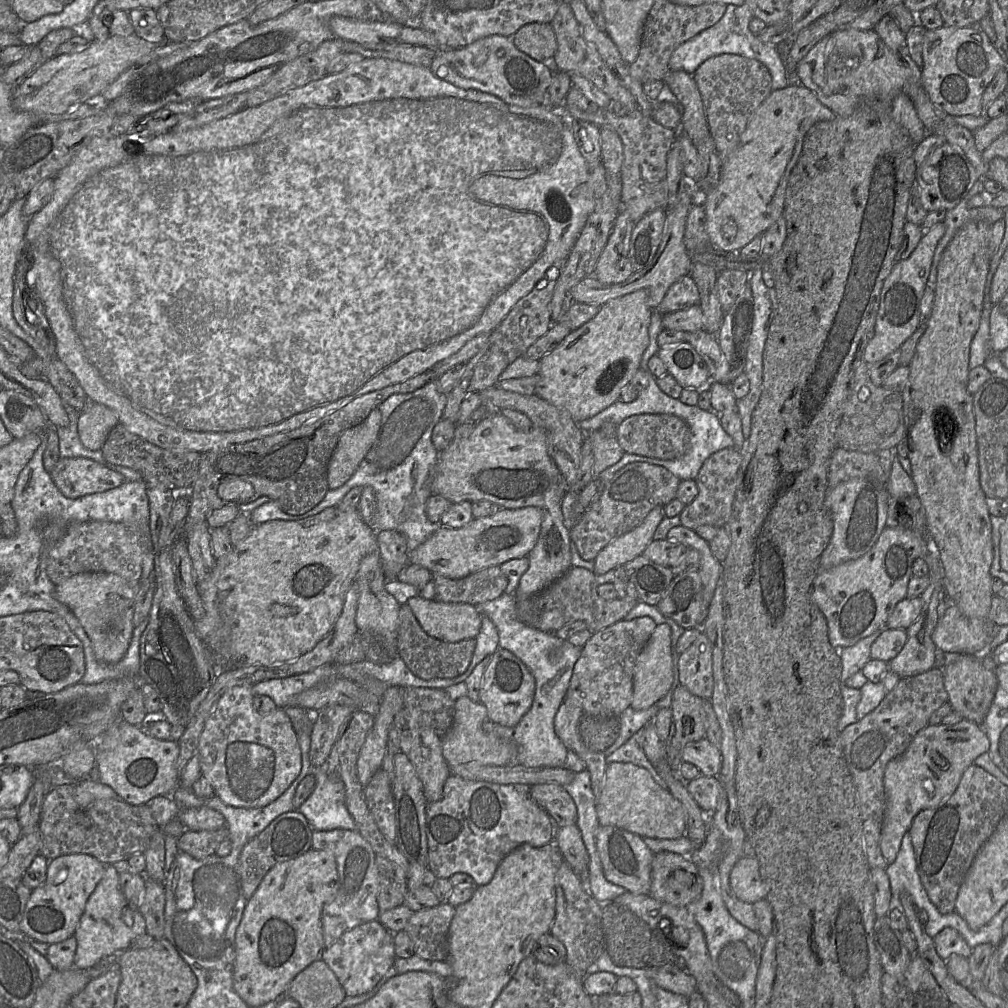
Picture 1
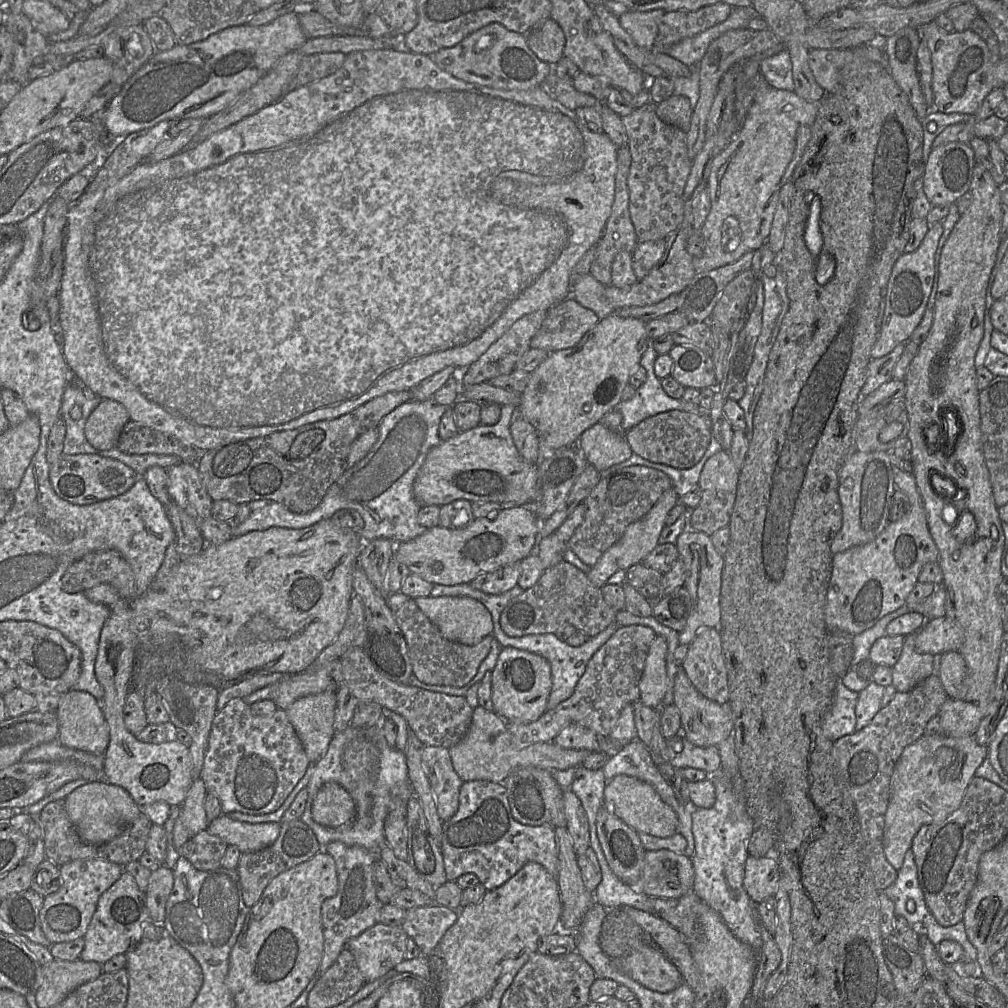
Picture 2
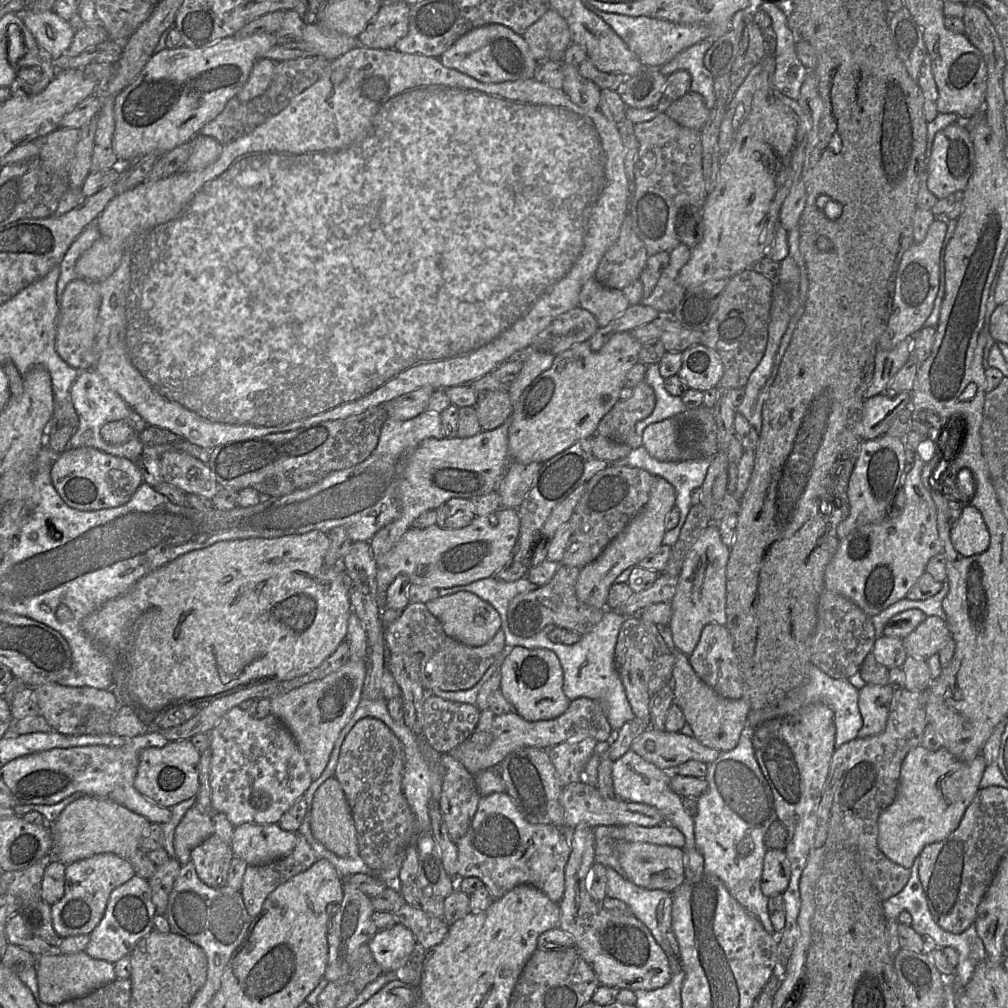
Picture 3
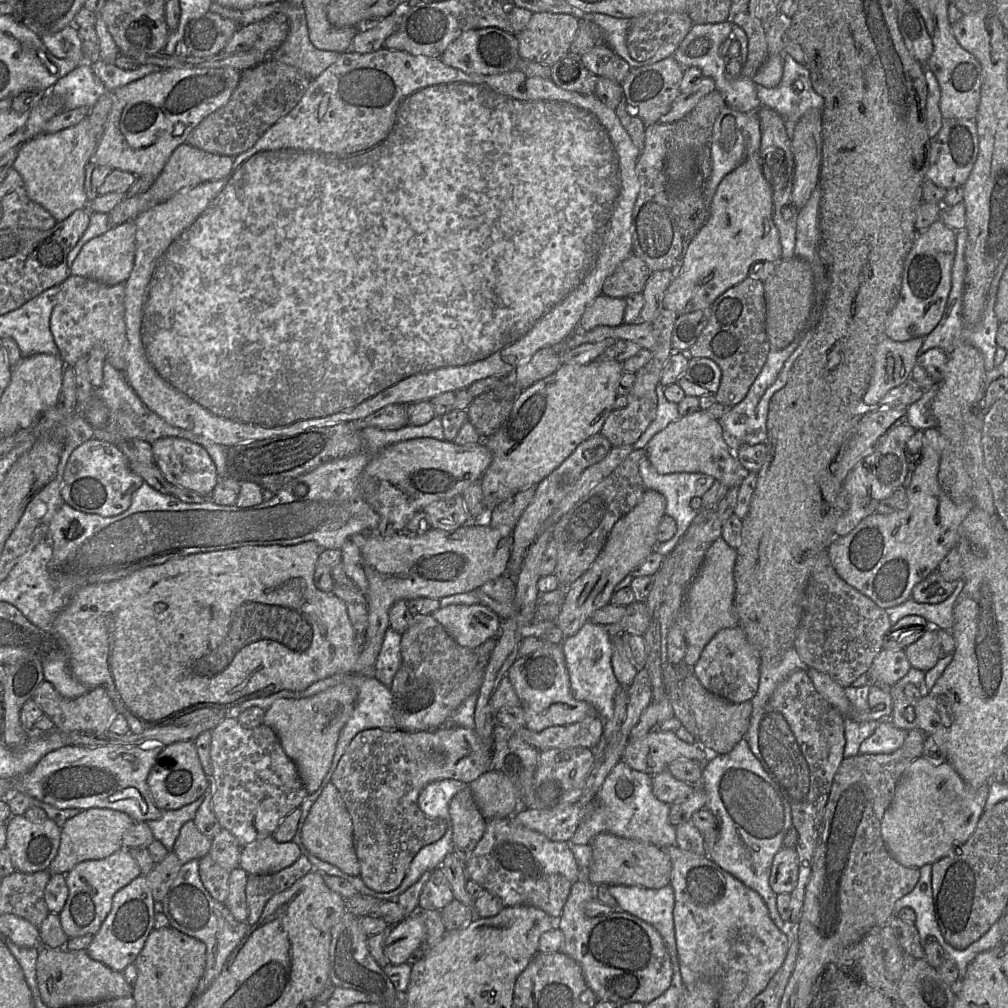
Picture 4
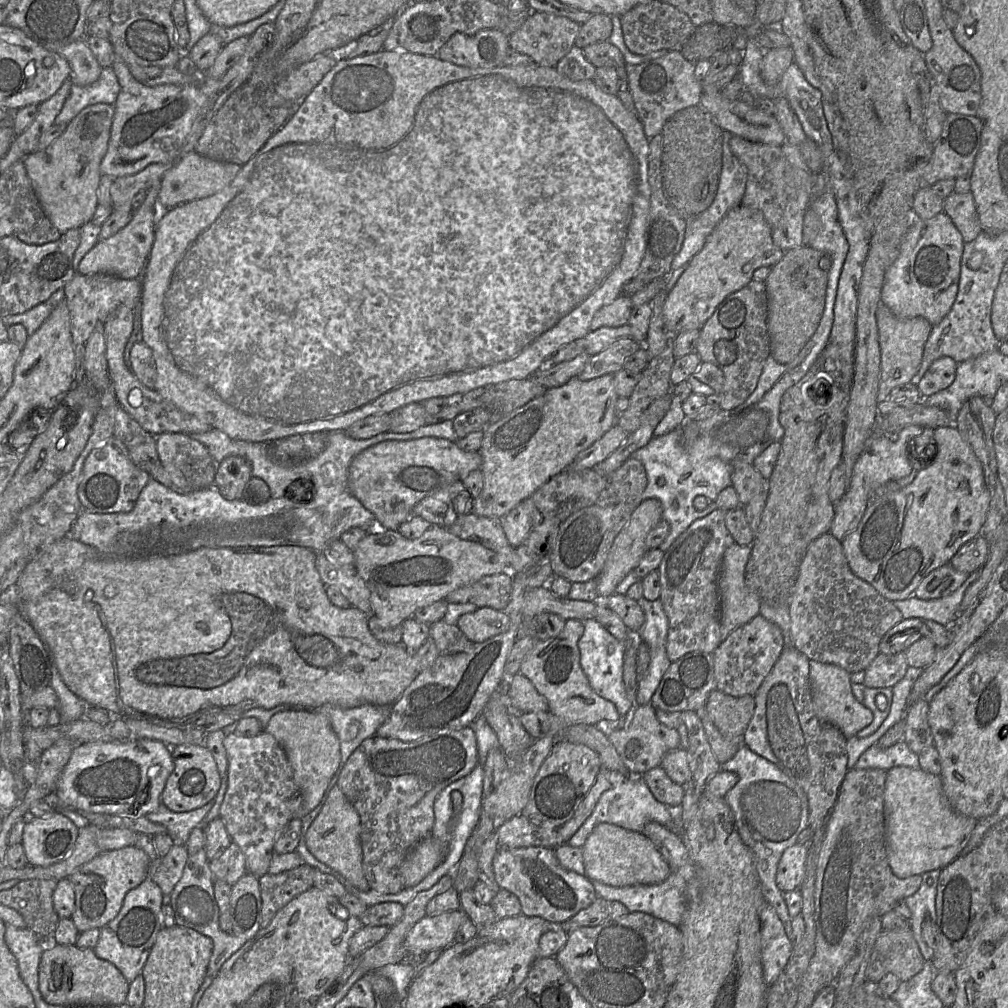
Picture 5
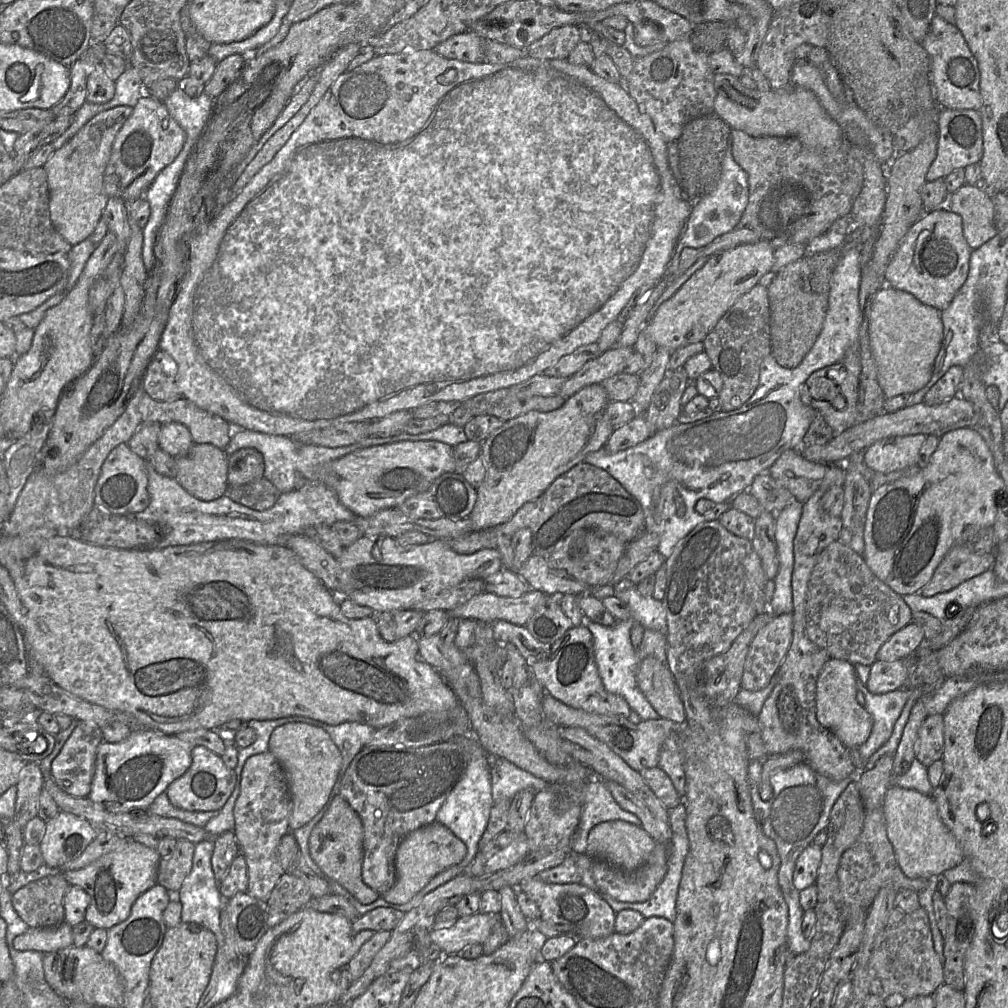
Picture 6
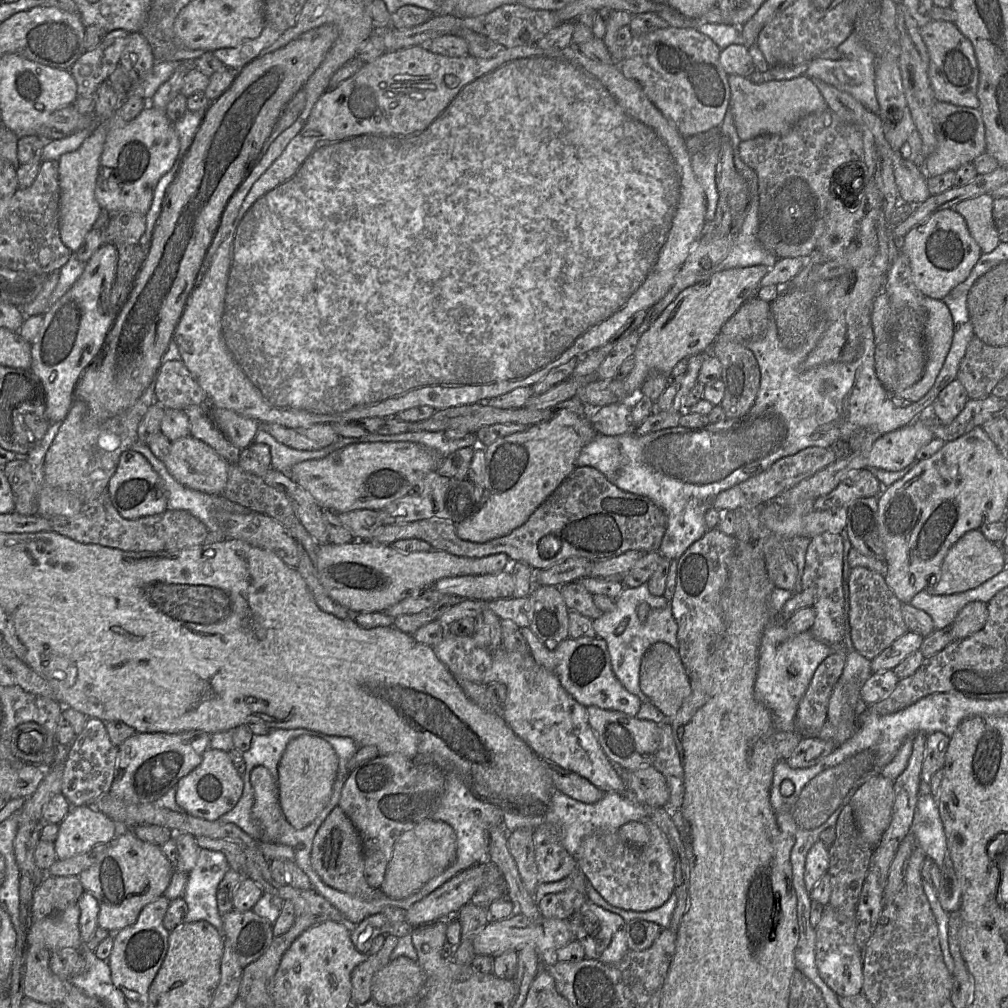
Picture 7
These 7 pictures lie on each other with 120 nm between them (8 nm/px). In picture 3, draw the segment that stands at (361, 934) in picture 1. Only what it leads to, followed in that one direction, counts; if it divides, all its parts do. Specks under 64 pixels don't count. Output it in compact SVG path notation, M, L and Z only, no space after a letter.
M396 923L390 929L378 930L367 945L383 972L395 972L408 963L415 944L411 930Z

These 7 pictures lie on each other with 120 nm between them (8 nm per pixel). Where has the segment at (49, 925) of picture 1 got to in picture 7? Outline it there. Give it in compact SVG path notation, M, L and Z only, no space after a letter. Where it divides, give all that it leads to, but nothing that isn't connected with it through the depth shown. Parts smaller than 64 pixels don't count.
M131 829L119 831L95 863L78 877L84 891L89 892L98 902L98 926L114 934L133 925L147 904L165 894L174 872L174 864L161 847L142 841Z

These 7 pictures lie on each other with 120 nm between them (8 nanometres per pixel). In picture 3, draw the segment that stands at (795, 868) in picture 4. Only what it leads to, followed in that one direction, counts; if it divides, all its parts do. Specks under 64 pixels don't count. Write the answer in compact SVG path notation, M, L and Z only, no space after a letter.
M768 850L764 857L761 891L768 898L782 894L788 887L791 866L784 850Z

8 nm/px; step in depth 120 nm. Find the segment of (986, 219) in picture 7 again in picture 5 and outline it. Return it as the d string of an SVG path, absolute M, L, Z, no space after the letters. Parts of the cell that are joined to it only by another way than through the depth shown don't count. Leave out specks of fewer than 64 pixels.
M953 192L944 199L943 212L951 218L965 243L975 240L983 232L971 192Z

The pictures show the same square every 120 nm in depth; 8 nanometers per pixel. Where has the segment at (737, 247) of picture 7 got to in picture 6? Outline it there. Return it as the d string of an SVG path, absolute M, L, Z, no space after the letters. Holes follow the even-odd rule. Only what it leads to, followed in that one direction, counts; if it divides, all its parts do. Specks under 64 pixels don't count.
M729 138L729 145L724 155L722 162L722 172L717 183L717 186L712 192L702 197L697 201L693 201L693 207L690 216L685 224L684 230L682 231L679 240L674 248L671 262L666 270L664 279L666 279L670 284L663 291L663 293L658 297L654 305L649 311L649 321L659 308L659 306L672 297L675 292L700 268L704 266L709 257L698 258L688 269L683 270L679 274L679 260L682 251L685 248L695 248L700 249L706 245L709 245L717 237L730 232L739 223L741 216L748 204L749 200L749 182L748 174L741 168L741 166L734 160L732 154L732 145ZM699 225L704 225L707 228L707 233L701 238L697 238L695 230ZM683 275L683 276L682 276ZM682 276L682 277L681 277ZM681 277L681 278L680 278ZM680 278L676 283L675 281Z

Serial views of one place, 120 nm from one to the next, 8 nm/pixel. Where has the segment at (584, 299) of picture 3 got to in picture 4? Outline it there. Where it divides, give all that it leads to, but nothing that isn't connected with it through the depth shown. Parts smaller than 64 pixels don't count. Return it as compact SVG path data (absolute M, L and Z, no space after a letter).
M600 294L589 303L580 319L579 329L589 331L597 326L618 326L624 323L626 298Z

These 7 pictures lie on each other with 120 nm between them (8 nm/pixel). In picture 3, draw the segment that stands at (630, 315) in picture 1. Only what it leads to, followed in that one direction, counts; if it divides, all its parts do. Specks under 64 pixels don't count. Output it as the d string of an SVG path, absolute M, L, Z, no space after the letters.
M620 332L598 351L593 351L587 340L555 355L552 366L525 388L513 410L508 433L510 463L543 463L576 442L595 435L601 419L620 399L626 374L639 362L641 349L642 344L630 332Z

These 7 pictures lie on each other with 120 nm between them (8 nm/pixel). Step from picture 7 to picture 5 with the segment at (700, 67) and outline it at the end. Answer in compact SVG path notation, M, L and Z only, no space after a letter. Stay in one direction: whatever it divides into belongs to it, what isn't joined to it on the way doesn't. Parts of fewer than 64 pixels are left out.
M669 51L639 65L629 66L628 82L635 104L635 113L651 139L662 133L665 123L678 111L699 105L703 93L702 82L695 77L695 61L684 58L681 51Z

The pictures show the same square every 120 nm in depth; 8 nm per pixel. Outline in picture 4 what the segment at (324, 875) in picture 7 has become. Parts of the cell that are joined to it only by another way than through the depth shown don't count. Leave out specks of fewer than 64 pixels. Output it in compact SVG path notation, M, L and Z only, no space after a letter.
M333 783L321 792L305 821L302 842L306 849L317 858L328 862L346 874L360 876L361 866L354 844L354 827L345 801Z

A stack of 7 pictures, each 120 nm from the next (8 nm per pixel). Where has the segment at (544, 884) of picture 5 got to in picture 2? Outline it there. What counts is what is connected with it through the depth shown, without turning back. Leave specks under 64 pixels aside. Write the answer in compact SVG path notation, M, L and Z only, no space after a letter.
M463 782L457 812L442 823L439 847L448 880L456 881L464 874L473 873L487 891L503 885L528 862L541 864L557 878L558 856L554 830L548 826L528 826L516 821L509 806L508 791L501 783Z

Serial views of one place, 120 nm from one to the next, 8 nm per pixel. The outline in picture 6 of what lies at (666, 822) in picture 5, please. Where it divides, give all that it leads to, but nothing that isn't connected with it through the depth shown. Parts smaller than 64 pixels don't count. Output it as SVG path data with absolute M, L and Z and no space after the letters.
M592 776L579 787L579 791L582 794L583 806L577 830L572 838L571 852L585 854L588 835L599 823L623 820L636 826L641 825L635 814L624 810L614 800L602 778Z

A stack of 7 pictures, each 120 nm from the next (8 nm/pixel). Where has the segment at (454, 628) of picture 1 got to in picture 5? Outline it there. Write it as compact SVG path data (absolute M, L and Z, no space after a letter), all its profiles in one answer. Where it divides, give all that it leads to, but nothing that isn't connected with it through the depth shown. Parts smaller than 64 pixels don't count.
M480 607L460 616L456 626L473 643L481 643L509 629L510 618L491 607Z

